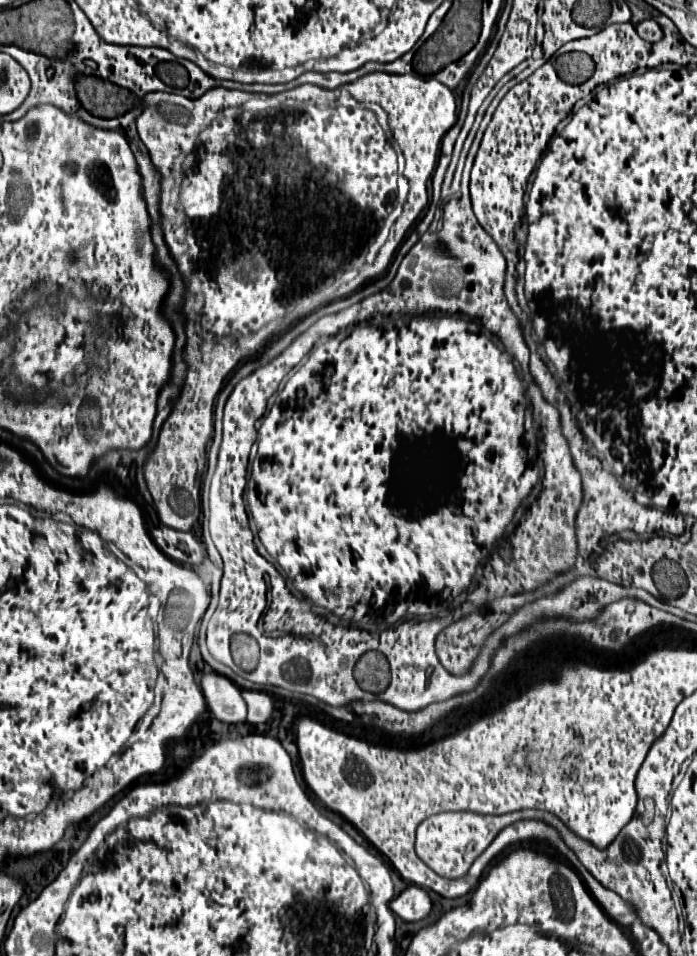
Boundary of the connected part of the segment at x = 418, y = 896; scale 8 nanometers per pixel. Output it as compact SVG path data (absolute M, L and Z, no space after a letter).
M409 885L397 899L393 899L391 909L403 921L415 923L415 921L423 921L423 919L429 917L431 899L429 899L429 895L423 889L415 887L415 885Z

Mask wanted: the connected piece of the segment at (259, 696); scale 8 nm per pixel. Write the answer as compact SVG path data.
M243 689L241 691L247 707L249 707L249 715L247 715L247 721L251 725L257 725L257 723L263 723L271 717L271 711L273 711L273 699L263 693L263 691L249 691L249 689Z

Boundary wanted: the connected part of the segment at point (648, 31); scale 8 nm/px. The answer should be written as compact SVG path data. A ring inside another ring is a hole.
M645 19L645 21L641 21L637 27L637 33L639 33L639 37L641 39L645 39L645 41L659 41L661 39L661 27L659 27L659 23L657 21L653 21L653 19Z

